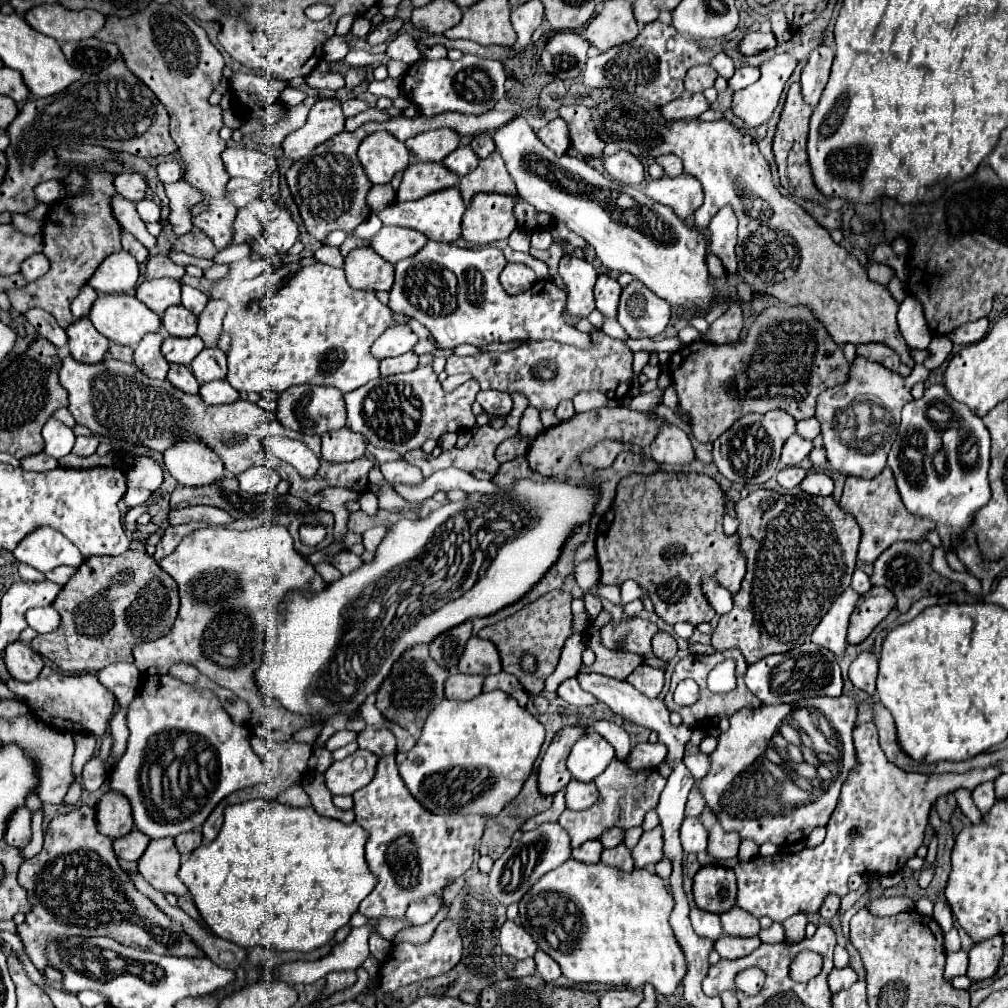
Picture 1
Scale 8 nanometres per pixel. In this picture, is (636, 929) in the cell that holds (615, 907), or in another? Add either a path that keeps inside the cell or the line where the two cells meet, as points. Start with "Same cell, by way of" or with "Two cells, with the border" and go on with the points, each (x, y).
Same cell, by way of (621, 919)

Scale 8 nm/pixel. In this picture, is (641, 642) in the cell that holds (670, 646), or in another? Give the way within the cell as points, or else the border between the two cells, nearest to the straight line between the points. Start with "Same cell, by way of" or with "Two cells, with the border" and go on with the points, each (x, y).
Two cells, with the border (660, 631), (652, 638), (652, 650), (653, 653), (659, 659), (669, 662)

